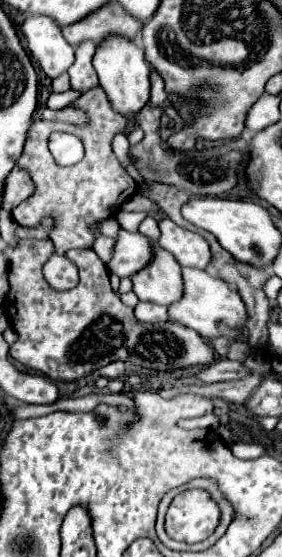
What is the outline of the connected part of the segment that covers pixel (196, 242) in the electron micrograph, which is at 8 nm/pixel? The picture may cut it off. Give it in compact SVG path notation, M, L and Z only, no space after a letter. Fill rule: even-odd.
M163 217L159 221L159 229L161 229L159 237L161 249L169 251L181 267L205 269L209 265L211 261L209 243L199 233L181 229L169 217Z

